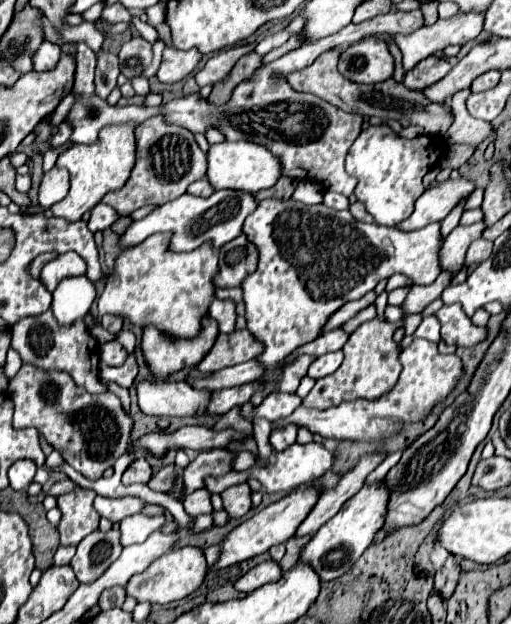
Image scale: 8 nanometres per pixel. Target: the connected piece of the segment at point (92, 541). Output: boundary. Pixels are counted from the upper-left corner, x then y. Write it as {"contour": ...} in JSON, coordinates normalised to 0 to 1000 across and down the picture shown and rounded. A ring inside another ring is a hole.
{"contour":[[[186,849],[155,869],[135,907],[147,913],[159,936],[174,936],[186,933],[205,917],[205,910],[213,910],[217,901],[233,894],[237,881],[241,878],[233,872],[233,853]]]}

